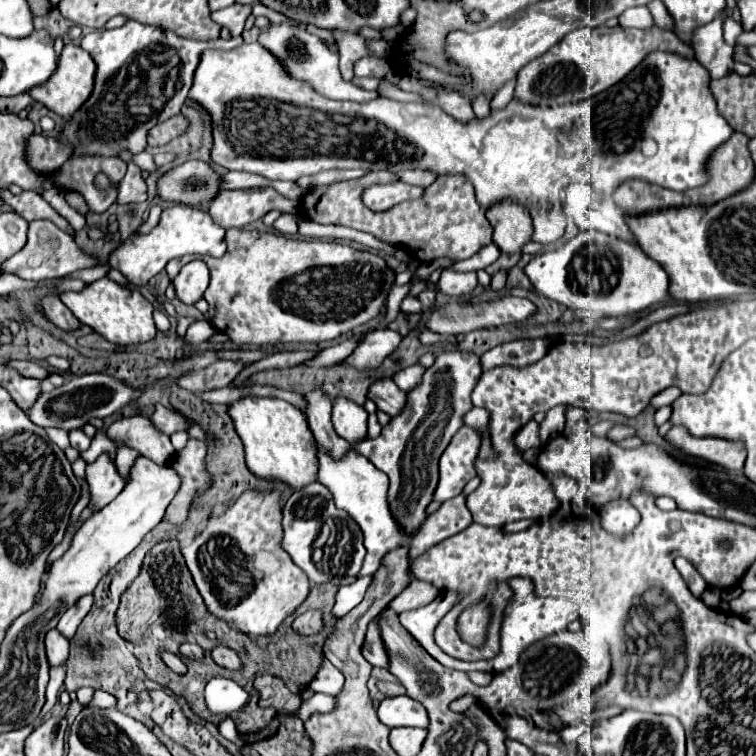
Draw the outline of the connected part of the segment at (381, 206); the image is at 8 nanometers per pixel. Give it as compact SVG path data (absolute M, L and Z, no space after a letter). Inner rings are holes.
M389 183L389 185L373 185L365 189L363 201L373 211L385 211L395 203L401 203L407 199L419 199L421 195L423 195L421 187L413 187L407 183Z

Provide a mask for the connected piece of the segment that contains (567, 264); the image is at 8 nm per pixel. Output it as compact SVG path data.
M579 231L579 235L569 239L563 247L555 251L545 251L543 255L535 257L525 267L525 273L541 295L569 309L583 309L583 311L599 313L601 317L627 317L673 299L669 293L669 277L653 259L649 259L639 247L633 247L627 241L621 241L617 237L599 231Z

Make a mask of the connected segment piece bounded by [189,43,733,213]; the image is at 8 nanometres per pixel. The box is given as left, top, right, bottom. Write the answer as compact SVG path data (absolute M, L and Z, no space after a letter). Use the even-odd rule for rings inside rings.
M249 43L231 51L205 51L189 97L199 101L213 115L215 147L211 159L215 165L229 171L251 171L285 181L329 169L407 171L417 167L433 171L439 177L447 173L465 175L483 209L501 201L517 201L533 213L537 209L561 205L561 191L569 183L589 183L595 191L609 197L621 183L631 179L679 193L705 185L709 181L709 159L713 151L733 135L729 123L717 113L715 99L707 85L709 73L697 61L687 61L675 53L653 51L623 81L595 95L595 99L561 107L537 107L513 97L503 109L495 109L487 117L475 117L467 123L447 115L437 103L401 103L387 97L365 103L325 99L317 95L309 83L293 79L271 51L265 51L259 43ZM643 139L653 139L659 153L645 157L641 151Z

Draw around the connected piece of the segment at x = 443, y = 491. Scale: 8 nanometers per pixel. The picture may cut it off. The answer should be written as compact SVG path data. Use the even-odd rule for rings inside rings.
M461 427L439 459L439 483L433 501L447 501L459 495L469 479L475 477L475 459L483 435L473 427Z

